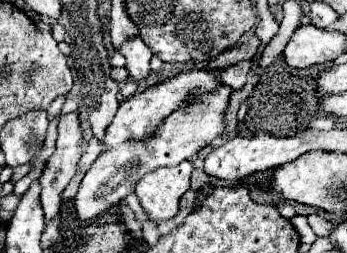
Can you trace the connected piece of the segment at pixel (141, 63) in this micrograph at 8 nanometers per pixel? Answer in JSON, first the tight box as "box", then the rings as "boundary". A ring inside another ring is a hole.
{"box":[120,35,152,81],"boundary":[[[140,35],[128,37],[120,45],[120,53],[126,57],[126,69],[128,69],[130,77],[134,77],[138,81],[138,79],[144,79],[150,73],[152,51],[148,49],[148,45],[144,45]]]}

